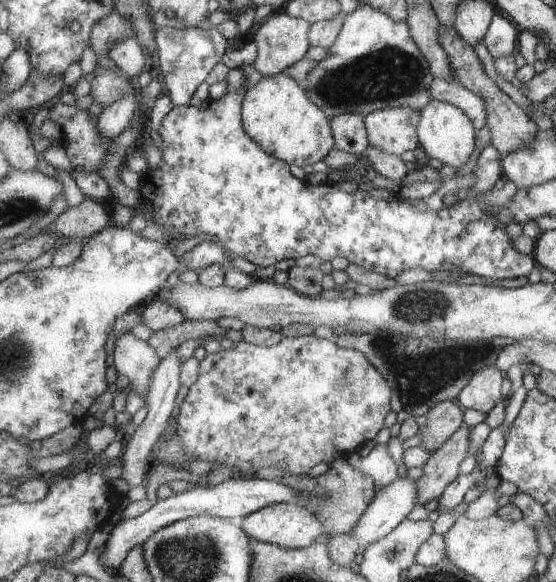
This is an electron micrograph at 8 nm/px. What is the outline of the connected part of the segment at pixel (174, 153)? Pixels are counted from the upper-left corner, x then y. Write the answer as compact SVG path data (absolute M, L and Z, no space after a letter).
M241 64L230 70L230 74L228 74L228 78L226 78L226 92L224 92L220 98L207 98L202 101L199 106L174 106L163 118L159 126L158 132L162 138L162 165L148 169L145 173L140 175L142 179L140 192L142 193L142 198L144 198L143 203L146 204L148 208L152 208L152 219L150 222L167 228L172 234L170 241L172 246L177 242L198 236L198 234L205 234L216 238L216 241L228 254L232 252L263 268L268 268L268 266L272 266L272 264L278 264L278 262L282 262L282 260L290 260L290 258L304 258L304 256L308 256L308 254L318 256L321 262L333 262L334 258L342 256L356 267L363 267L372 273L377 272L378 274L384 274L384 276L388 276L388 278L398 278L400 272L416 270L416 268L422 268L426 271L434 270L434 272L436 272L436 270L442 270L442 268L446 268L448 272L452 272L452 270L456 268L456 270L460 270L460 272L464 272L464 274L484 276L490 278L490 280L508 280L508 278L522 278L522 276L528 276L534 268L538 268L535 252L531 252L528 255L518 252L516 246L514 246L514 240L512 240L510 234L506 232L506 224L500 222L500 220L496 220L496 216L490 214L490 208L492 208L492 206L486 204L486 202L482 202L482 200L476 200L476 196L484 196L486 192L496 191L494 188L496 182L498 182L500 178L504 179L504 154L502 154L494 144L490 143L486 145L481 151L477 161L476 170L474 170L475 182L469 188L474 198L462 198L462 196L460 196L458 204L454 204L454 206L450 206L450 208L441 208L439 211L418 212L414 203L410 204L408 200L404 200L405 198L394 198L394 200L374 198L374 195L370 193L370 189L358 189L353 194L350 194L350 192L346 192L346 190L340 190L340 188L336 188L336 186L332 186L332 184L326 184L321 180L316 184L312 184L307 179L299 180L290 173L290 164L286 164L283 160L278 160L278 158L272 156L272 153L260 148L259 144L256 144L256 140L248 136L248 132L246 132L246 128L244 128L242 112L245 95L240 95L238 90L240 90L245 80L250 80L243 70L246 65L250 66L250 64Z

